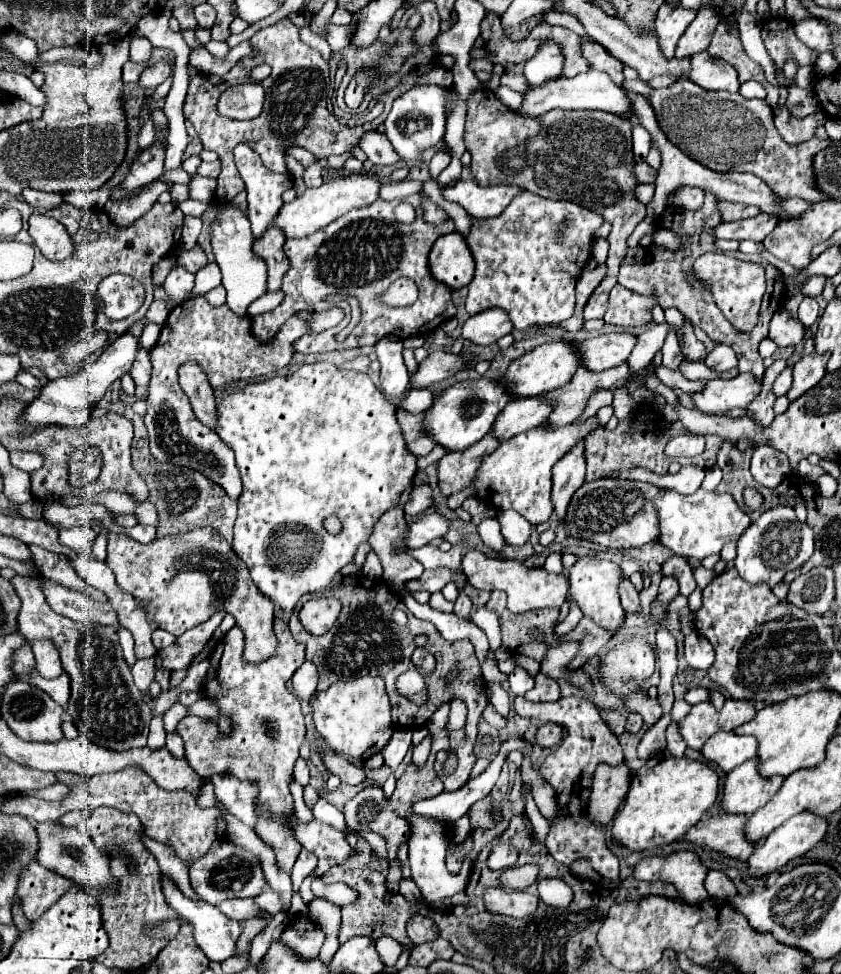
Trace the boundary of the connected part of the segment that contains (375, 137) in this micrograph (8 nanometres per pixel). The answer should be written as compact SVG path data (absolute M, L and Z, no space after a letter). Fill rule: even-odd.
M369 130L361 136L359 140L359 148L367 154L367 158L377 164L377 166L389 166L399 162L401 158L395 154L391 142L385 138L383 132L379 130Z

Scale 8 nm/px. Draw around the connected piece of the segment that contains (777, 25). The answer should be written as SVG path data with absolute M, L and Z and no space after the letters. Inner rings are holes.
M779 18L767 20L761 34L765 48L773 58L773 62L777 64L777 68L783 68L787 54L793 54L799 66L813 64L813 50L797 42L797 36L793 34L793 24L789 24L787 20L779 20Z

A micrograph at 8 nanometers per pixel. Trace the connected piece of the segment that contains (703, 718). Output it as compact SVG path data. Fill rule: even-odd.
M725 700L721 710L715 710L711 702L701 702L691 708L691 712L679 722L681 736L689 748L701 750L705 740L715 732L735 730L737 726L749 722L755 716L755 706L749 700Z

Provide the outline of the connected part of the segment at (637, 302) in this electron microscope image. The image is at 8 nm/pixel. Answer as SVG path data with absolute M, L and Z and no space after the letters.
M617 284L609 294L609 308L603 320L619 326L641 326L651 320L651 308L655 304L657 300L653 296L633 294Z

